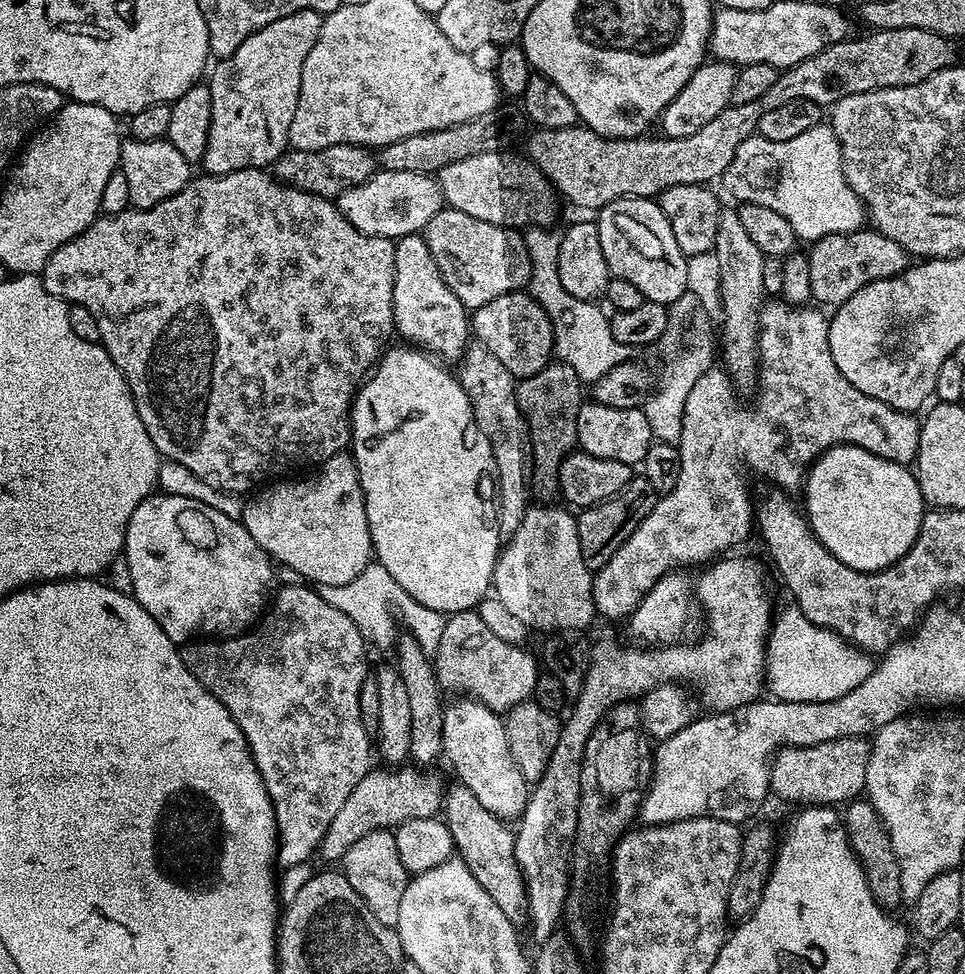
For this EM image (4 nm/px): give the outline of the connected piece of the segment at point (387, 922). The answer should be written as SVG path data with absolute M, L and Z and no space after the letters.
M373 828L372 832L362 834L352 846L346 850L342 861L344 877L354 886L358 898L370 910L382 926L395 929L398 922L398 906L402 903L402 894L406 894L406 886L410 879L410 873L398 854L398 846L391 831L382 828Z

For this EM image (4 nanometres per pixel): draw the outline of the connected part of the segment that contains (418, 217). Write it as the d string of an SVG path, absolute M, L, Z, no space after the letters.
M377 170L369 180L350 186L341 196L335 197L334 203L342 218L346 218L354 230L362 230L364 234L381 236L393 242L401 236L423 233L430 218L446 207L435 175L410 173L407 170Z

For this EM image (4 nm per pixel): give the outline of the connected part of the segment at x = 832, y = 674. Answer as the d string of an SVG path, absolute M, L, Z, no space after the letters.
M795 606L779 609L766 649L766 688L777 700L826 702L842 698L872 673L874 660L829 628L818 626Z

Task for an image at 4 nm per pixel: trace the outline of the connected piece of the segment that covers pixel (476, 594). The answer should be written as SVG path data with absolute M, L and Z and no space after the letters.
M392 346L385 351L384 355L380 357L374 371L365 379L364 383L361 384L360 389L356 391L356 397L352 399L350 451L356 463L358 478L362 482L362 494L366 502L366 522L370 526L372 550L378 563L382 566L386 566L386 574L390 574L390 578L394 578L394 582L398 582L398 586L402 586L402 590L406 590L406 594L410 594L410 598L414 598L414 602L418 602L422 606L430 606L430 610L438 610L445 614L451 614L453 612L471 612L479 605L480 601L483 600L485 596L489 595L492 587L492 571L496 565L496 557L499 556L502 547L502 537L500 534L500 527L498 526L498 518L496 517L496 463L494 462L494 454L492 453L490 442L486 442L486 434L482 434L482 430L474 418L474 410L470 406L470 398L466 398L466 390L462 390L459 379L457 379L453 373L451 376L451 374L444 369L447 367L445 367L441 361L420 351L420 349L411 346L400 347L404 348L395 348L395 346Z

